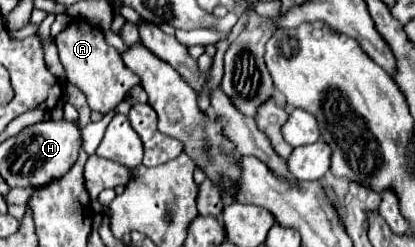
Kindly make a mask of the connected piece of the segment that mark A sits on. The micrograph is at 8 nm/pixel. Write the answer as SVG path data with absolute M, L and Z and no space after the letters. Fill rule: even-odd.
M70 21L64 31L56 35L56 47L60 63L64 65L68 83L76 85L88 101L88 107L92 111L108 113L112 107L116 107L126 93L138 85L138 77L124 65L120 53L110 47L104 39L104 31L86 23L86 21Z

